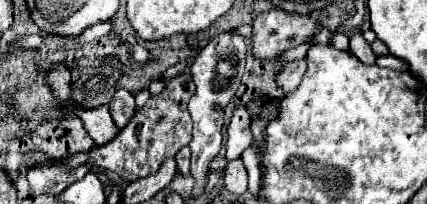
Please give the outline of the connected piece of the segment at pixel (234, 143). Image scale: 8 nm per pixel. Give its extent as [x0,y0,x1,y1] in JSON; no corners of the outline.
[226,105,254,159]

